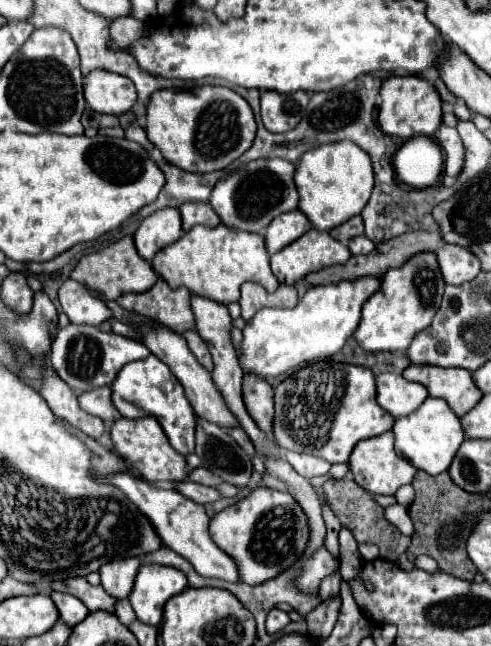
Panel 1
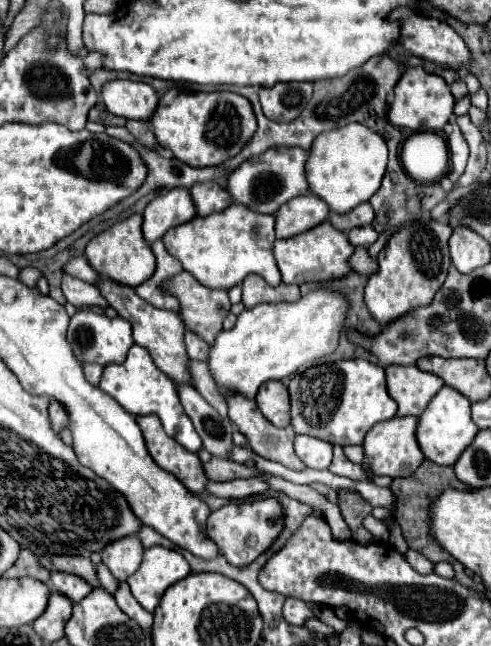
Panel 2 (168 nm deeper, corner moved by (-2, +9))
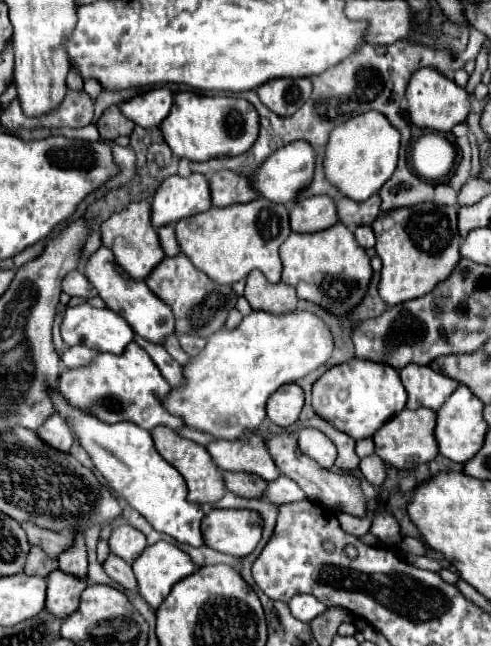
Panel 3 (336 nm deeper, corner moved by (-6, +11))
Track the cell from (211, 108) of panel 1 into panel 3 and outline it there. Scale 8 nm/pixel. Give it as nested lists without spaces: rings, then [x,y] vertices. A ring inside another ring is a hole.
[[[180,91],[174,95],[172,111],[162,121],[160,129],[170,149],[174,149],[174,155],[202,163],[216,157],[246,153],[258,137],[258,113],[246,99],[224,95],[206,97],[192,91]]]

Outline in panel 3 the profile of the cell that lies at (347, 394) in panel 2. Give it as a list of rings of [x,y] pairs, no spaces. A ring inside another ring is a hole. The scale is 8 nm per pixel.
[[[350,359],[342,365],[330,367],[312,385],[312,409],[318,417],[328,421],[334,429],[352,439],[372,437],[392,415],[406,407],[406,391],[394,367],[374,363],[370,359]]]

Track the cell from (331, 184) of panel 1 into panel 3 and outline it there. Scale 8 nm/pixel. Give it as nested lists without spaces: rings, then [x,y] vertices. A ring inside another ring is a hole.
[[[368,111],[338,125],[328,139],[324,153],[324,175],[342,197],[366,201],[392,177],[398,161],[400,133],[378,111]]]

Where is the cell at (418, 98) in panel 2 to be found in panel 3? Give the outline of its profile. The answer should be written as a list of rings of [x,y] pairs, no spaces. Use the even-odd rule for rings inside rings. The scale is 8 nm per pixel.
[[[430,67],[418,69],[408,83],[406,89],[406,99],[408,99],[408,115],[410,121],[422,129],[434,129],[434,131],[450,131],[456,123],[466,121],[468,109],[470,109],[470,99],[468,93],[458,87],[454,81],[444,77],[440,71],[434,71]]]

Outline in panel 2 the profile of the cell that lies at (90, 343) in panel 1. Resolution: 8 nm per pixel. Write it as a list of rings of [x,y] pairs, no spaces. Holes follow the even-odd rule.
[[[78,311],[70,319],[68,327],[68,341],[72,343],[74,355],[82,363],[100,363],[100,365],[110,365],[110,363],[122,363],[126,359],[128,349],[134,345],[132,341],[132,327],[126,319],[122,317],[106,317],[94,311]]]

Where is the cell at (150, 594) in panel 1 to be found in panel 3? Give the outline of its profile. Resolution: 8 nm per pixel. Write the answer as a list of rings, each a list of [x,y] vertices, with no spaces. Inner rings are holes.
[[[168,541],[148,545],[132,567],[138,579],[140,595],[154,609],[158,609],[158,605],[168,597],[174,583],[196,571],[190,557]]]

